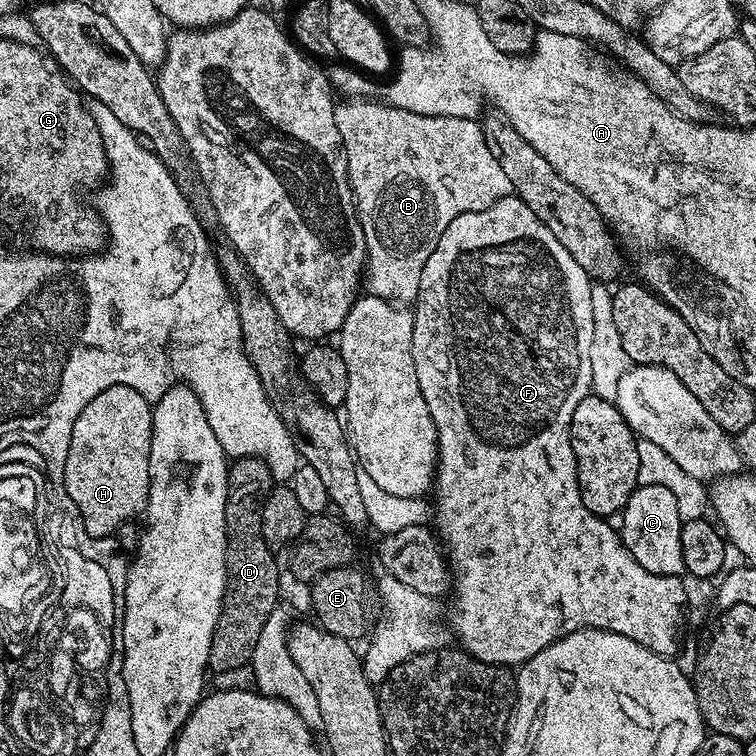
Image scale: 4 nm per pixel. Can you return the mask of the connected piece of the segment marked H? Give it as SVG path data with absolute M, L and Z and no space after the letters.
M130 386L102 390L78 414L68 453L62 457L66 474L62 488L78 520L80 516L85 537L112 536L120 524L135 521L147 509L151 433L152 404Z

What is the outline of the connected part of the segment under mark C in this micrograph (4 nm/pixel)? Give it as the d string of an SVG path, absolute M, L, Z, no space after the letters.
M639 485L630 494L619 520L620 540L626 546L626 550L630 550L634 562L642 566L642 570L650 570L650 574L663 576L685 575L680 537L682 521L678 514L678 502L674 502L674 494L670 494L666 486Z

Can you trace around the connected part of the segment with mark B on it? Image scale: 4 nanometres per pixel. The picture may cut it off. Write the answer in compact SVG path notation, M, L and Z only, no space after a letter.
M348 98L336 104L334 122L342 136L344 143L344 153L346 154L346 170L348 171L348 185L352 188L352 198L356 205L356 219L359 220L364 235L364 251L366 253L366 288L373 296L380 296L384 300L399 302L408 306L413 303L418 294L418 282L422 278L422 266L426 266L426 258L434 250L438 238L458 218L458 214L463 212L477 212L486 210L494 206L503 196L512 192L510 178L502 171L502 166L498 166L498 158L490 154L490 146L484 138L484 129L475 119L450 118L449 116L427 116L426 114L414 114L410 110L402 110L390 106L387 102L380 104L376 100L369 98Z

